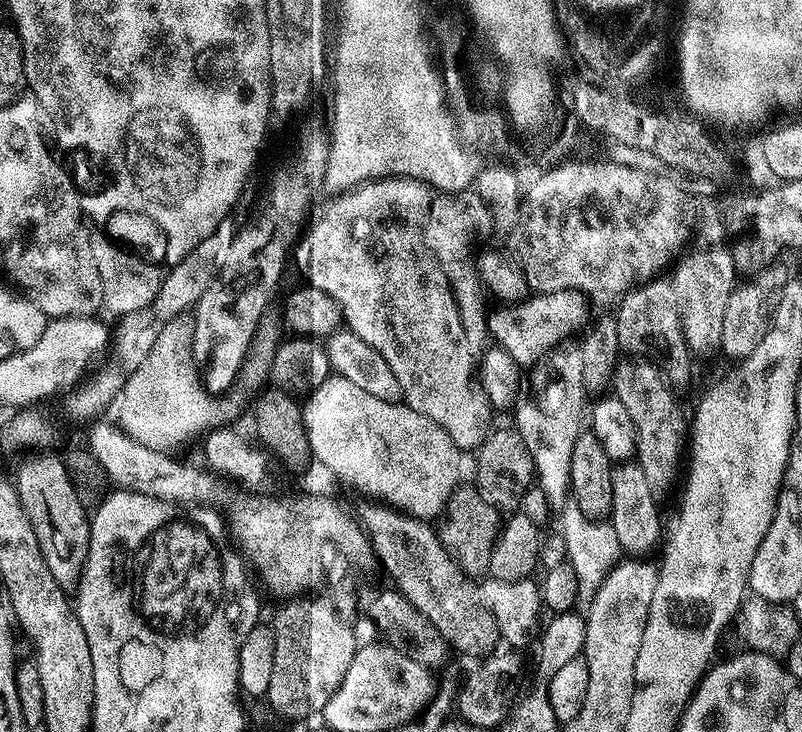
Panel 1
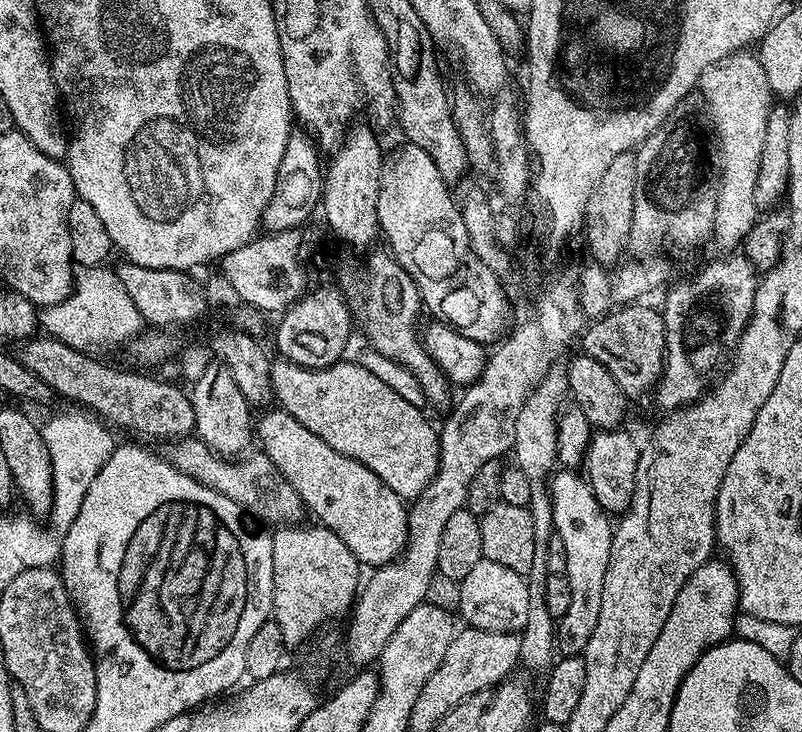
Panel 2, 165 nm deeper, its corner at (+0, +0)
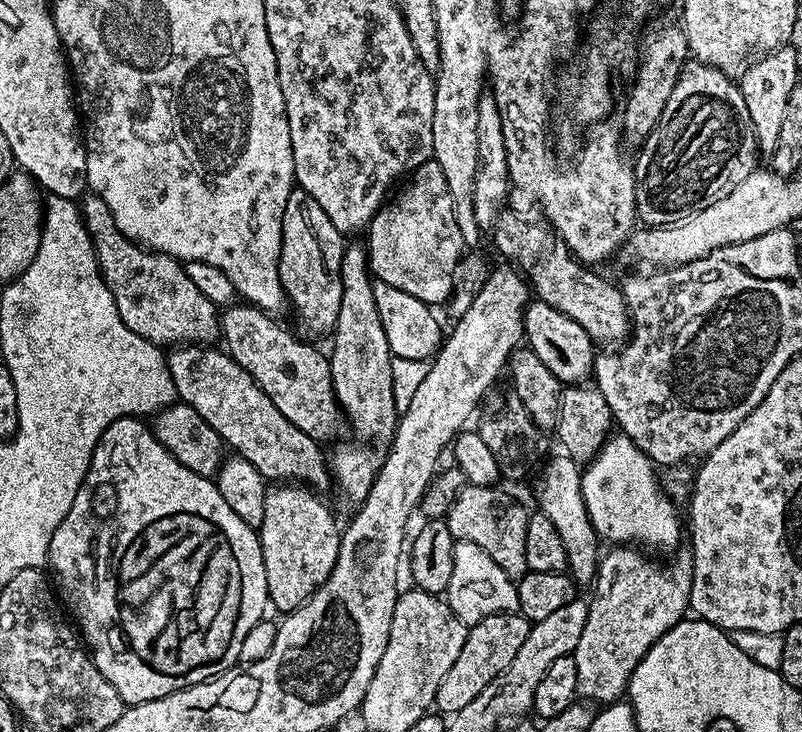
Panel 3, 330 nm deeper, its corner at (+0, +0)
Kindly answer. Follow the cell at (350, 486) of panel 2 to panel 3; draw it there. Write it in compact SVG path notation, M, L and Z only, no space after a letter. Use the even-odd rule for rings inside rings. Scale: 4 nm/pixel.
M189 344L173 347L167 353L168 369L174 378L177 397L194 410L198 410L198 414L202 414L202 418L206 418L206 422L214 426L214 430L220 435L225 445L230 446L235 455L246 458L246 462L250 462L254 470L264 475L265 481L303 482L316 490L321 490L320 488L330 484L330 468L326 463L326 452L324 456L323 450L320 449L323 447L314 437L298 430L298 426L294 426L294 422L290 422L290 418L286 418L286 414L282 414L282 410L278 410L278 406L274 406L272 399L257 386L254 378L246 374L242 366L233 362L227 351L217 348Z

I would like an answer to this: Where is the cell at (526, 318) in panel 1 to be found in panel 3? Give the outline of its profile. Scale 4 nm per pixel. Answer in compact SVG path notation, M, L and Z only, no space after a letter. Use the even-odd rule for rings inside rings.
M434 159L422 162L407 177L408 185L396 196L396 201L385 203L366 229L366 247L370 271L377 280L386 282L406 294L414 294L423 304L443 305L452 295L454 262L465 255L466 245L454 220L454 202L442 168Z

